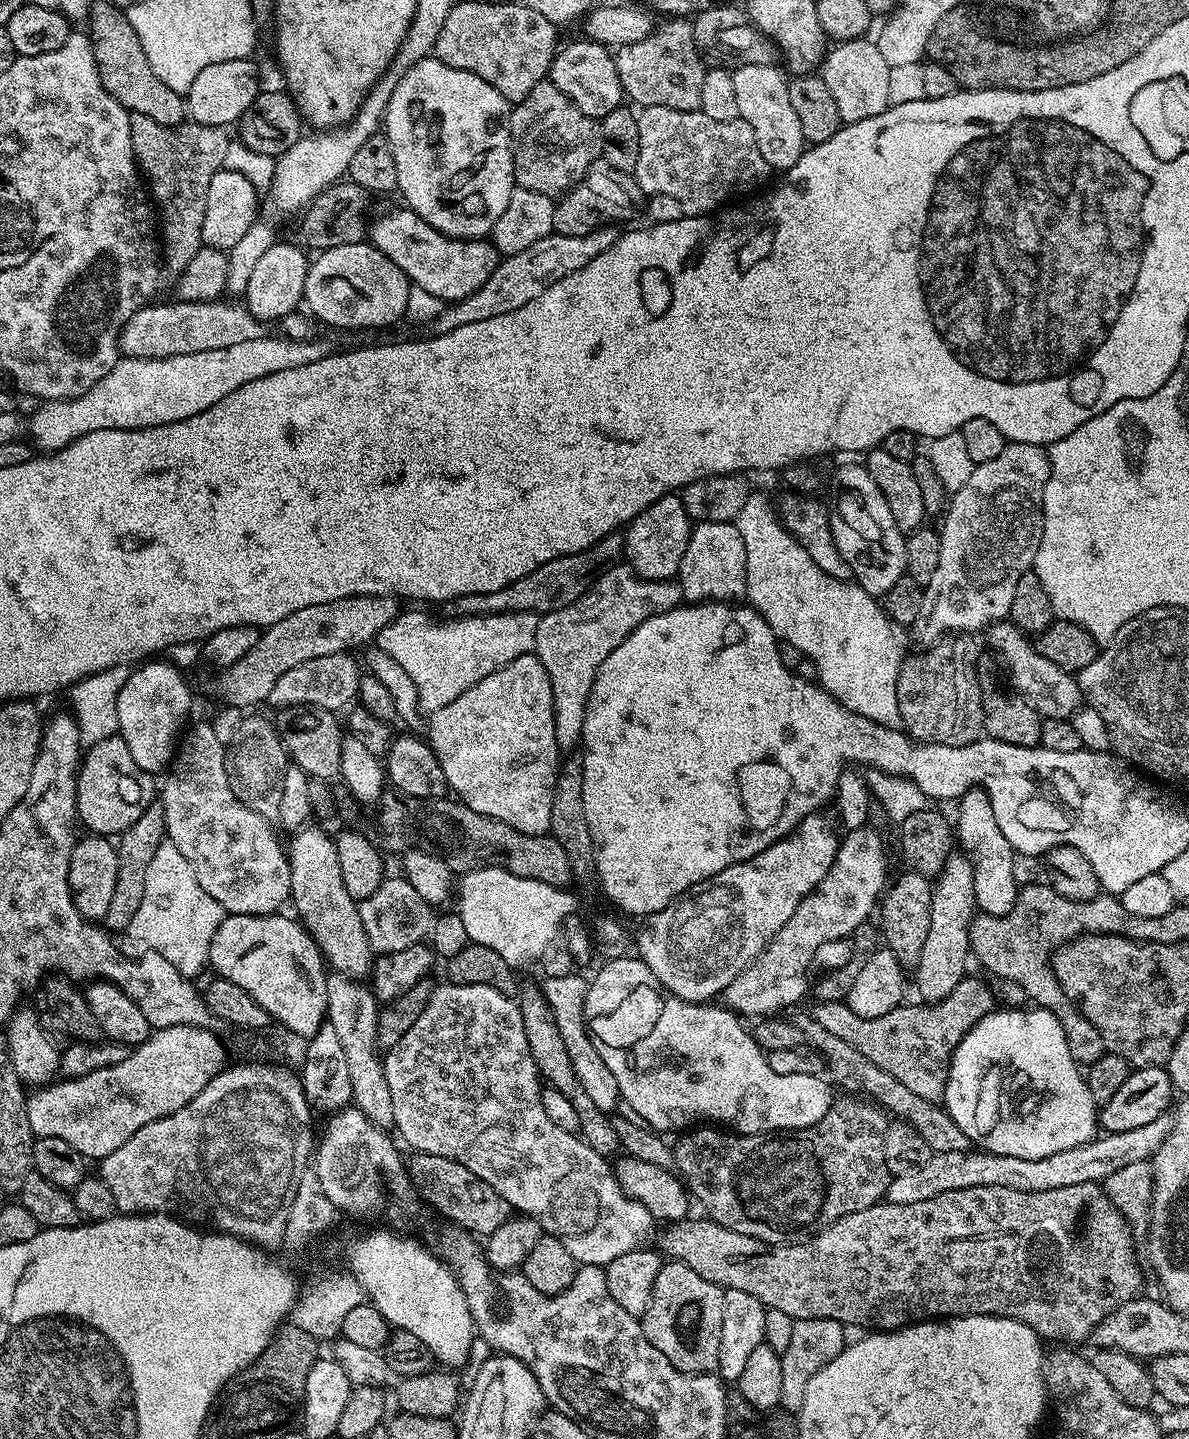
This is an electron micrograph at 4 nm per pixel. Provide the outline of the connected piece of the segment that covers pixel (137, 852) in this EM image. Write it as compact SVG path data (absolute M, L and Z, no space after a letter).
M153 802L124 832L121 832L116 844L116 853L118 854L118 879L114 882L114 895L110 901L110 906L106 910L102 921L103 927L109 932L127 933L130 922L134 922L134 914L138 914L138 906L142 902L142 894L146 890L146 870L158 856L158 846L165 843L166 833L164 823L166 814L164 807L158 802Z

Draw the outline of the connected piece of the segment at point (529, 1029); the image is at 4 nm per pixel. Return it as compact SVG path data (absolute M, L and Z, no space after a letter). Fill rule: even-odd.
M521 987L518 997L522 1026L526 1026L526 1042L530 1042L530 1054L534 1054L534 1066L540 1073L541 1081L557 1088L578 1110L578 1132L583 1140L600 1156L612 1158L621 1151L620 1139L612 1125L613 1117L609 1113L598 1110L594 1101L582 1090L582 1082L578 1082L578 1074L574 1074L574 1066L570 1066L570 1054L566 1054L566 1042L562 1042L562 1034L558 1034L558 1026L550 1006L546 1002L543 991L539 987ZM616 1152L616 1153L615 1153ZM613 1155L613 1156L612 1156Z

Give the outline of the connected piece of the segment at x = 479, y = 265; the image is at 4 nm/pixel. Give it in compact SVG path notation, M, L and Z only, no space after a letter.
M400 206L397 212L384 212L370 224L370 242L398 270L408 275L409 281L424 292L429 292L436 300L455 302L465 300L474 294L488 278L494 274L498 263L495 244L487 239L456 240L444 236L434 226L430 226L407 206Z

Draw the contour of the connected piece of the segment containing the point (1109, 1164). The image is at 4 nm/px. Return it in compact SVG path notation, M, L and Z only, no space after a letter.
M1165 1114L1154 1118L1154 1122L1149 1122L1147 1126L1102 1134L1089 1144L1076 1146L1074 1150L1058 1150L1058 1154L1049 1154L1046 1158L1010 1158L983 1150L937 1152L930 1162L926 1162L926 1166L892 1176L886 1200L889 1204L926 1202L946 1190L966 1190L974 1186L1006 1186L1010 1190L1037 1192L1103 1182L1110 1174L1122 1170L1122 1166L1130 1166L1130 1162L1151 1161L1162 1142L1166 1142L1172 1121L1173 1117Z

